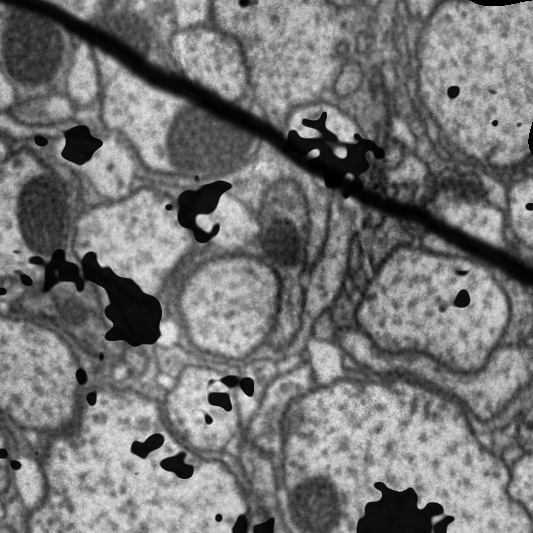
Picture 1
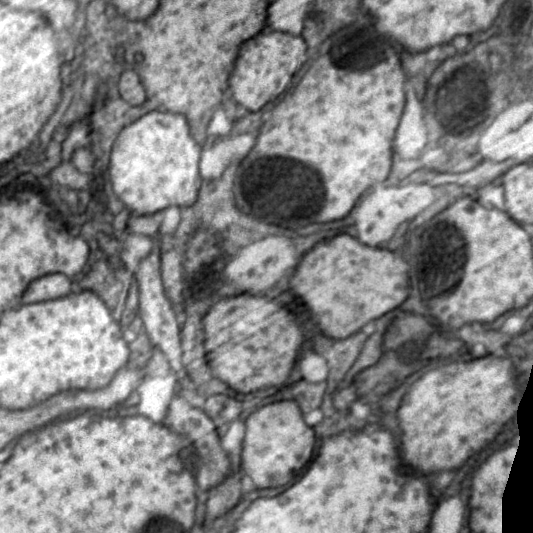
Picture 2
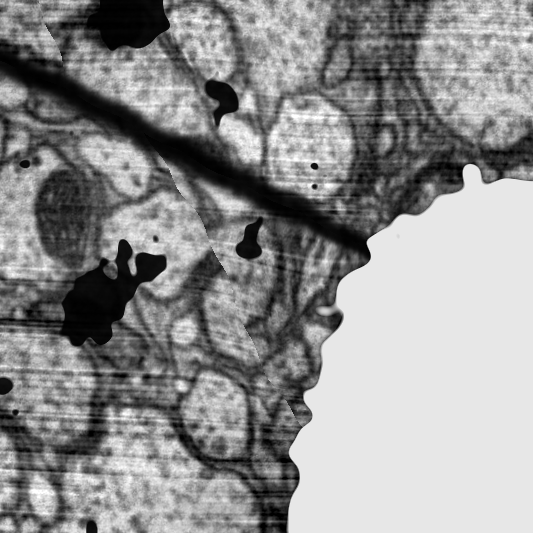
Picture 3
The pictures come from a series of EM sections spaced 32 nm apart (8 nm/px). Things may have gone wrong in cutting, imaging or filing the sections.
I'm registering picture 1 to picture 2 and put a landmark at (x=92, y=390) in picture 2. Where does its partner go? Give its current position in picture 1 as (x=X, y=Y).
(x=392, y=353)

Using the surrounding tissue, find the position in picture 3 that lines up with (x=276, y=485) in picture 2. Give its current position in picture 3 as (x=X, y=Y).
(x=215, y=458)

